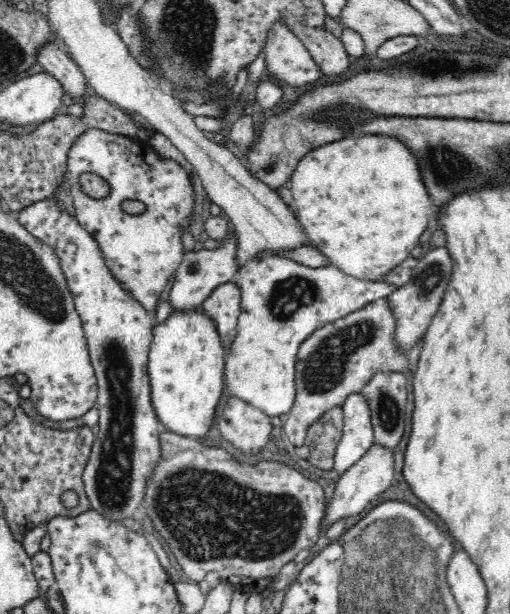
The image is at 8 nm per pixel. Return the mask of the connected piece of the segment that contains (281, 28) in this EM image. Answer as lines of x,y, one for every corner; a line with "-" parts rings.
276,23
268,32
264,51
265,77
275,77
292,87
314,83
323,73
304,44
284,24

